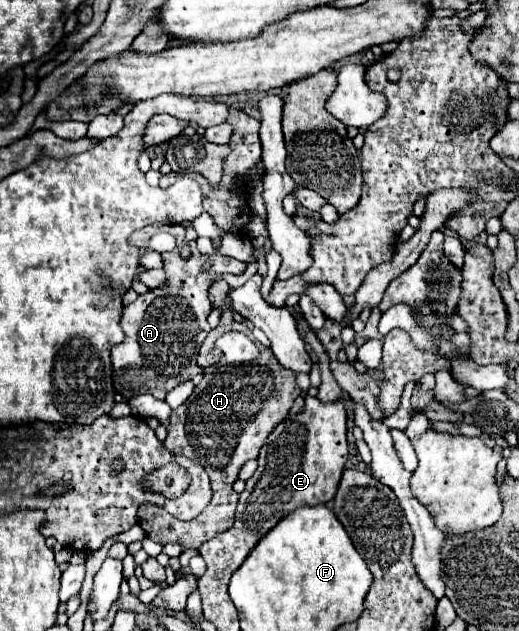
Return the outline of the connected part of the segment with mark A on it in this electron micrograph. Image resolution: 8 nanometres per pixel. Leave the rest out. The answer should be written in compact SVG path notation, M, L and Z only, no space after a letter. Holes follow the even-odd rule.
M168 225L178 241L174 251L162 253L162 263L166 271L164 285L148 291L148 295L140 295L134 303L124 307L122 313L122 329L126 333L126 341L116 345L112 349L112 365L114 365L114 387L116 393L120 393L126 401L150 393L156 399L164 399L170 389L174 389L178 383L192 379L198 373L204 373L202 367L198 367L196 357L202 341L206 339L210 325L208 315L212 311L208 289L222 273L240 275L246 269L246 263L224 257L220 253L204 255L196 249L196 243L190 241L192 247L192 259L182 259L178 255L178 247L184 241L186 229L182 225ZM206 261L212 261L210 271L202 271L202 265ZM154 293L156 297L150 297Z

